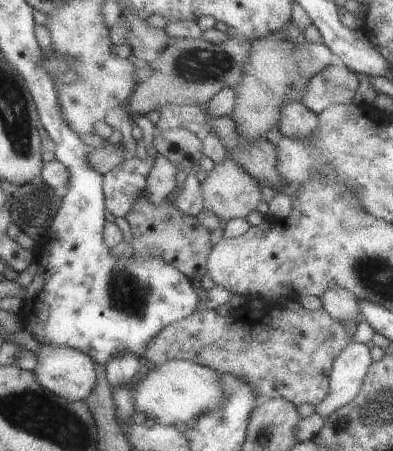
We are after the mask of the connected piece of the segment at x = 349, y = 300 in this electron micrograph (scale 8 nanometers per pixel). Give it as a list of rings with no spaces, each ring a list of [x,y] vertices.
[[[330,288],[320,296],[322,308],[334,320],[340,322],[360,322],[360,310],[358,310],[358,299],[345,288]]]

